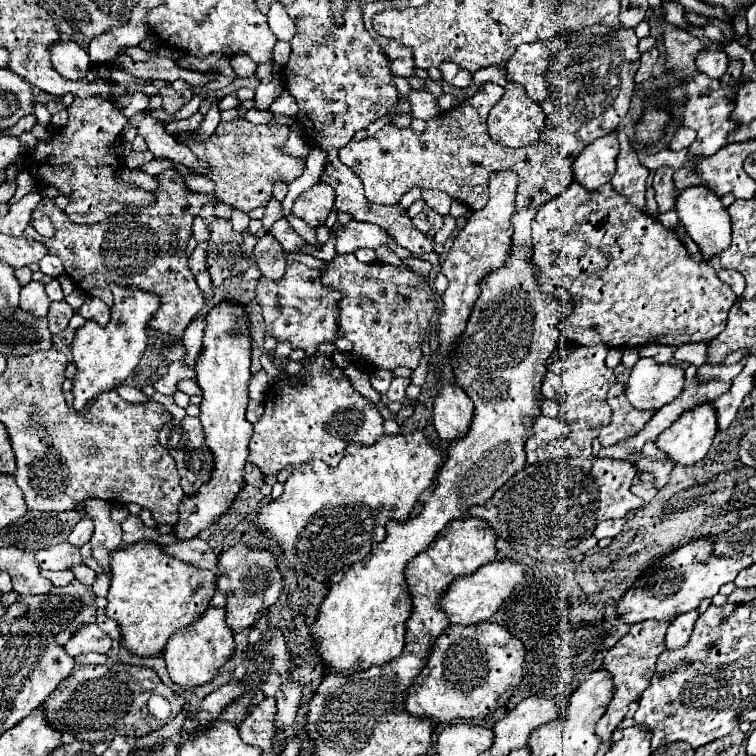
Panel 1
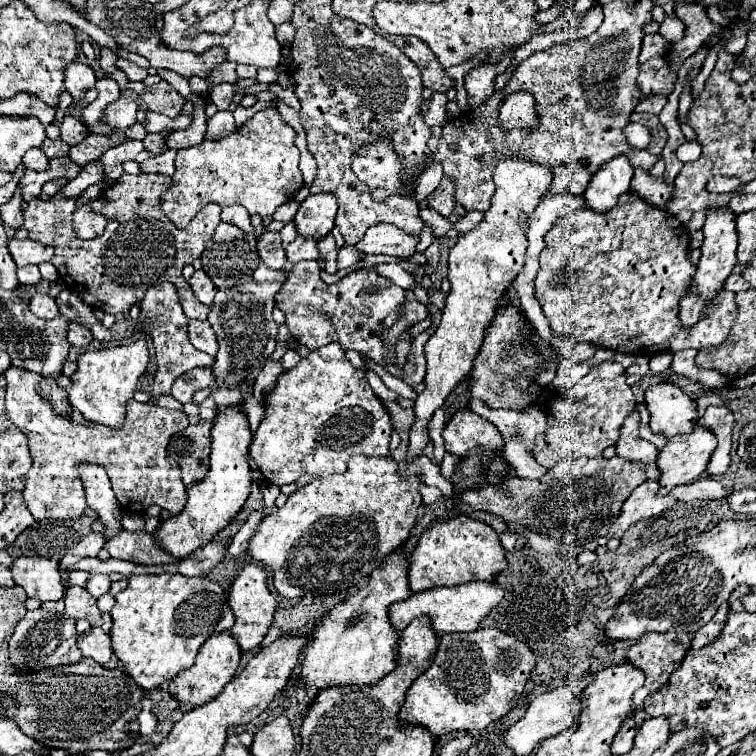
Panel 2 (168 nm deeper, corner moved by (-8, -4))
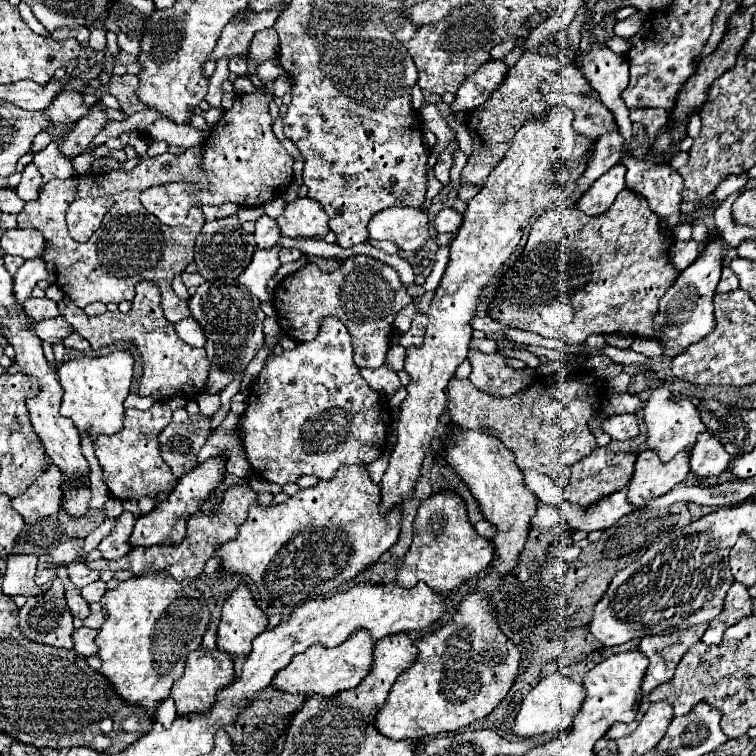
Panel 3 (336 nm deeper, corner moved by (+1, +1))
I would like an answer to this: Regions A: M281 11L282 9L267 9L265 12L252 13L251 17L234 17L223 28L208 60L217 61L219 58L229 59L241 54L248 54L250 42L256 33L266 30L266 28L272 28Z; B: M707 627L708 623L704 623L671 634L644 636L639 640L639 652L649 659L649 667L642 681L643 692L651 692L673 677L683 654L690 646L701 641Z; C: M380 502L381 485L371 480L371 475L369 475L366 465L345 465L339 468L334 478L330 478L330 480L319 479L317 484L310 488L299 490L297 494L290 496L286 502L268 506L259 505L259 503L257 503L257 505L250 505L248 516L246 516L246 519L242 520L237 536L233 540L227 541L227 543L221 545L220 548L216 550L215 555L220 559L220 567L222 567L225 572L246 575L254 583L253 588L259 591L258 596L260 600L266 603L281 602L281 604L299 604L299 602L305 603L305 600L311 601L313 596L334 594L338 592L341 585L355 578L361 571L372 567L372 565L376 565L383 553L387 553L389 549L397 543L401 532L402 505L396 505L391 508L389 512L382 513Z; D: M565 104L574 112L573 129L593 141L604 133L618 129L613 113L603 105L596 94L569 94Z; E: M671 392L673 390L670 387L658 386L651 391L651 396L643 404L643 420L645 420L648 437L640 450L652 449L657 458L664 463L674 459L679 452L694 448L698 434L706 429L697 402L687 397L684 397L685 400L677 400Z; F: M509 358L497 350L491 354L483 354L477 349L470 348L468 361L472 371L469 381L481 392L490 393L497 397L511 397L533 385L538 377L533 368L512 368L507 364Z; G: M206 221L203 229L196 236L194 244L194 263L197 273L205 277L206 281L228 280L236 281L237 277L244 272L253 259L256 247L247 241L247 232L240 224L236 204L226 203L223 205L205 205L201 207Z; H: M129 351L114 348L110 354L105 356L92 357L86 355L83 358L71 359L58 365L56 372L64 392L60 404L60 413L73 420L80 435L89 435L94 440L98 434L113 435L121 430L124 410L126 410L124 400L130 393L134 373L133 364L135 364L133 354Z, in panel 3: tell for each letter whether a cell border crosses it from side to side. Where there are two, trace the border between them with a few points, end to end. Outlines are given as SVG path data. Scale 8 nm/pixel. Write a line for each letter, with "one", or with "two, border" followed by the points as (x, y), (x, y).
A: one
B: one
C: one
D: one
E: one
F: one
G: two, border (235, 215), (231, 214), (226, 217), (206, 221)
H: one

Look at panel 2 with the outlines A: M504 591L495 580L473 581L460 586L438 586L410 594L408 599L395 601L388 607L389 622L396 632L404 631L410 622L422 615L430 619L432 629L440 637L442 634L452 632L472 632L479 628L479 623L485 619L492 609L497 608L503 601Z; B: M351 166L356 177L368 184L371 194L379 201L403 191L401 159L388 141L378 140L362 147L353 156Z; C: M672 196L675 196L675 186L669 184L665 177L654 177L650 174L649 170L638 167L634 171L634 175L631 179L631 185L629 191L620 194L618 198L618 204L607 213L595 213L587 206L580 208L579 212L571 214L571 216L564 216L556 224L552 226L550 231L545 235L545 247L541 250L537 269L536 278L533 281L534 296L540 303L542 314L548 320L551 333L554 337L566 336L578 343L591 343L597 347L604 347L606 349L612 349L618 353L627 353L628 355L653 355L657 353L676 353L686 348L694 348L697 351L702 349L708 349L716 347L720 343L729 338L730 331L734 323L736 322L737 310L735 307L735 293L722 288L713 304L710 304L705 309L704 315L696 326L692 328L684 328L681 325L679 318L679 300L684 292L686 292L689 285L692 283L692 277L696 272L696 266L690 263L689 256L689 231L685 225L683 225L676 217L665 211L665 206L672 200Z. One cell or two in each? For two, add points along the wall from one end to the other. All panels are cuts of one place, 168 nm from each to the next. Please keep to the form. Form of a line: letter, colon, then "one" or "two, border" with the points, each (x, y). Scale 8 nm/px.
A: one
B: one
C: two, border (629, 190), (653, 206), (664, 210)

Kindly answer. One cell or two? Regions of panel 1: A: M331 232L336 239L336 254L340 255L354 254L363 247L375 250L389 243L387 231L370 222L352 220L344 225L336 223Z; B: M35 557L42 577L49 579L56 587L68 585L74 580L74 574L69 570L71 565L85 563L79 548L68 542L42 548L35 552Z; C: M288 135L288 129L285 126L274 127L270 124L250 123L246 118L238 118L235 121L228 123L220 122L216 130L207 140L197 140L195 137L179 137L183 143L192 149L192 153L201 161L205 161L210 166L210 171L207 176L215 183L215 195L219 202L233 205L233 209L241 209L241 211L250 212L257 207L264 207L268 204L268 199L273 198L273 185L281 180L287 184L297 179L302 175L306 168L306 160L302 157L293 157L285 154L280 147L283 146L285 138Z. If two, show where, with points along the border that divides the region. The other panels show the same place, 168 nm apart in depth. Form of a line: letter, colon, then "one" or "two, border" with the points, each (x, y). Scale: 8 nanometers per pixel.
A: one
B: two, border (41, 570), (55, 570), (68, 570)
C: one

